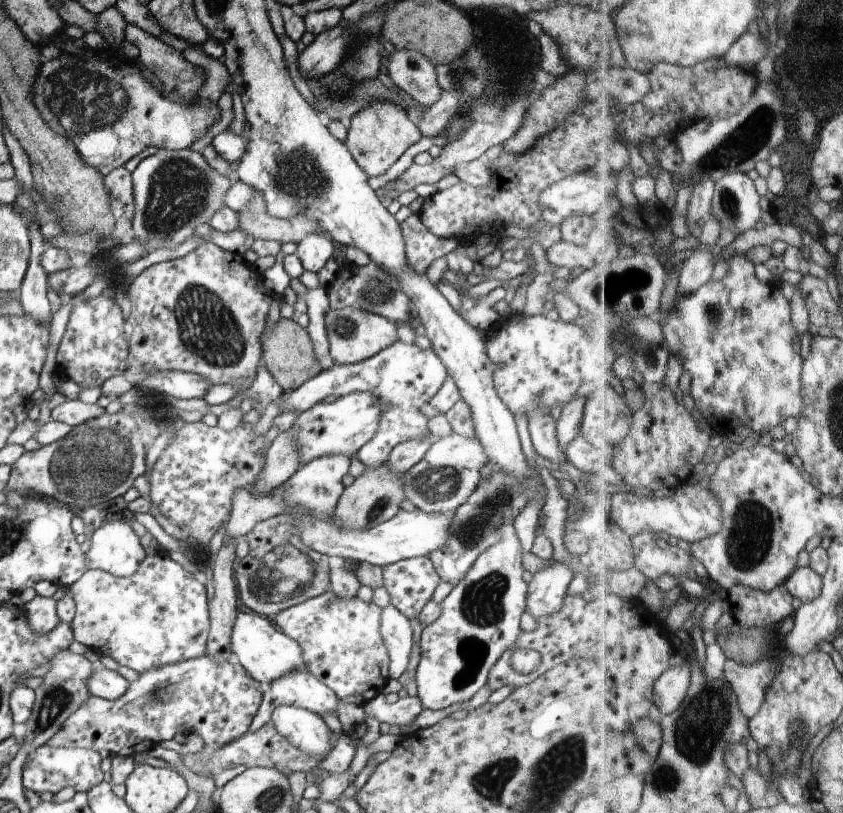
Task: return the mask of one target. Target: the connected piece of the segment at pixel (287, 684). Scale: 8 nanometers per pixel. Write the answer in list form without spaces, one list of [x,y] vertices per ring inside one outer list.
[[[302,670],[288,673],[286,676],[280,677],[278,680],[270,683],[268,690],[262,695],[262,702],[258,707],[255,719],[250,723],[248,730],[242,736],[253,734],[259,731],[264,725],[270,724],[272,711],[279,706],[296,705],[322,717],[324,714],[336,715],[336,708],[338,708],[338,704],[340,703],[341,700],[337,694],[333,690],[330,690],[323,682],[320,682],[315,676],[312,676],[310,672]]]

